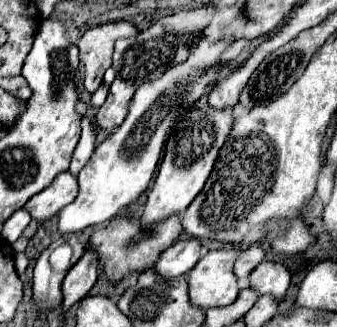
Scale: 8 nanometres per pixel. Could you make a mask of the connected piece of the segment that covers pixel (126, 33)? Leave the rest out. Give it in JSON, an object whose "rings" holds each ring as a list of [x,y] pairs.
{"rings":[[[114,21],[114,23],[92,27],[78,39],[76,45],[80,49],[80,61],[86,69],[84,89],[88,93],[94,93],[100,87],[104,71],[112,65],[114,41],[120,37],[134,37],[134,35],[138,35],[138,29],[134,23]]]}

